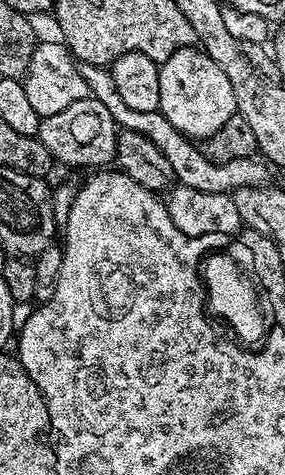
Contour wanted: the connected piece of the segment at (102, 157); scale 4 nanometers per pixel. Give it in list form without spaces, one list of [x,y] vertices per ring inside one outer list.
[[[87,98],[80,102],[72,102],[72,106],[60,110],[60,114],[42,117],[37,138],[59,165],[102,170],[115,163],[119,131],[108,106],[104,106],[104,102],[99,100]]]

